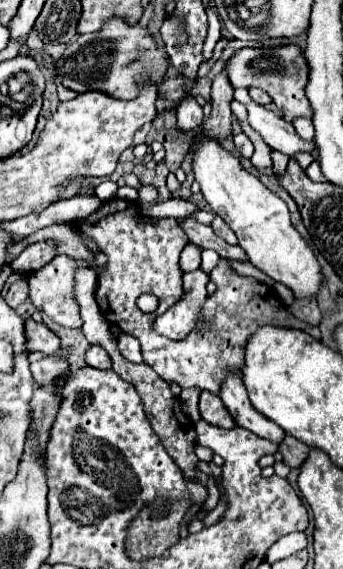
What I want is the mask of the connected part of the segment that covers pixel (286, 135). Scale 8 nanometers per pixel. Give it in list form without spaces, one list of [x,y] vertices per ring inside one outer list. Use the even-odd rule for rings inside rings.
[[[238,88],[234,92],[234,98],[246,106],[250,126],[262,136],[262,140],[272,150],[278,150],[278,152],[284,152],[288,156],[294,156],[296,152],[310,152],[314,148],[314,142],[304,142],[302,138],[298,138],[298,134],[296,134],[292,124],[286,124],[280,116],[276,116],[268,108],[256,104],[250,98],[248,90]]]

